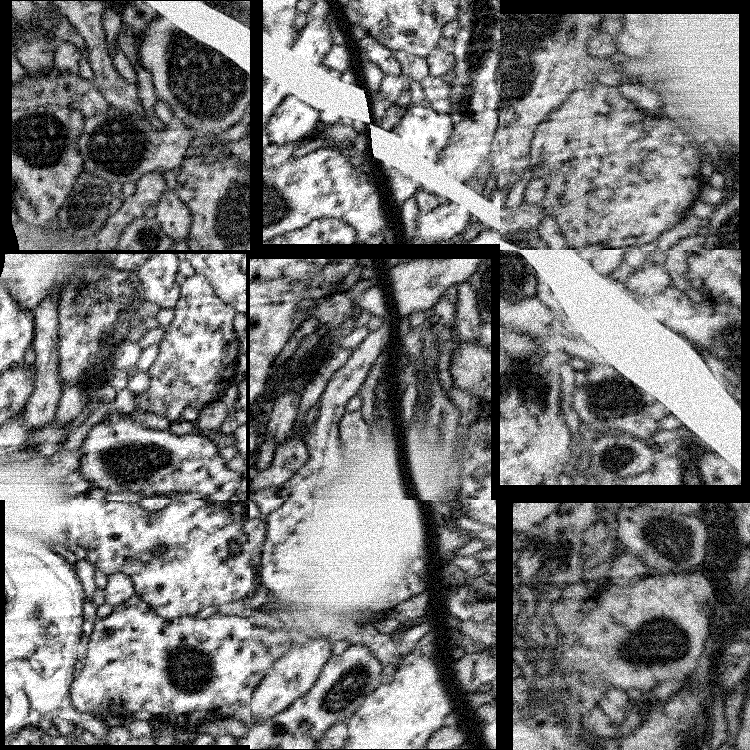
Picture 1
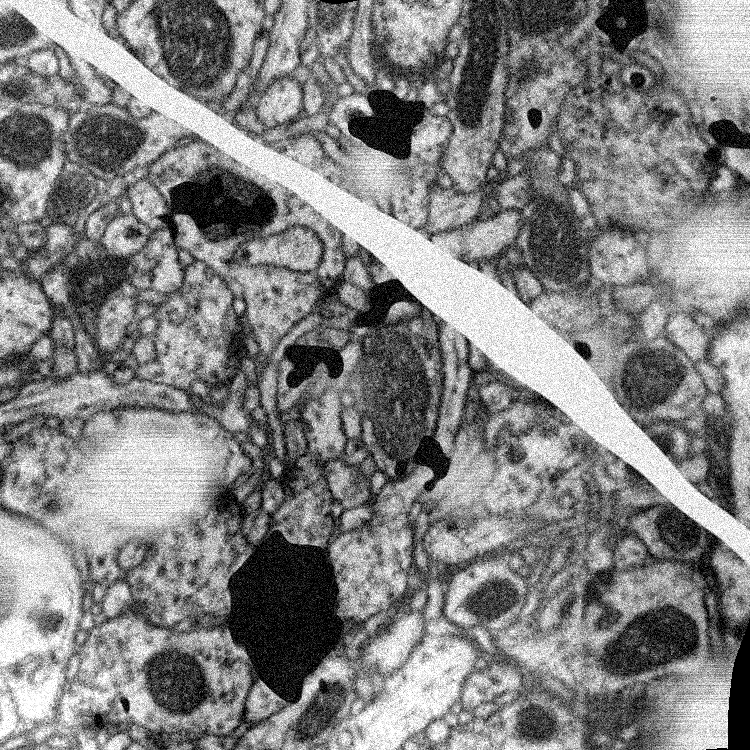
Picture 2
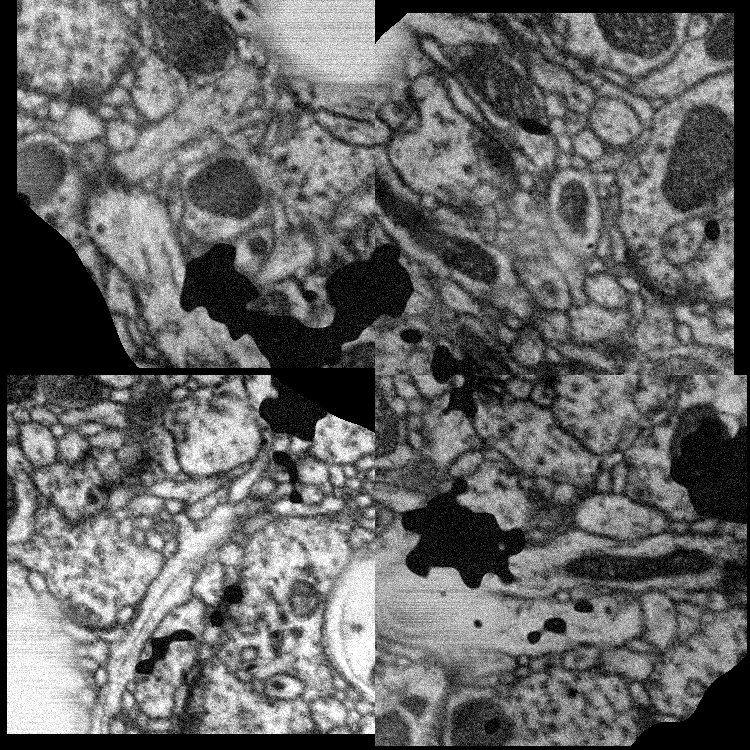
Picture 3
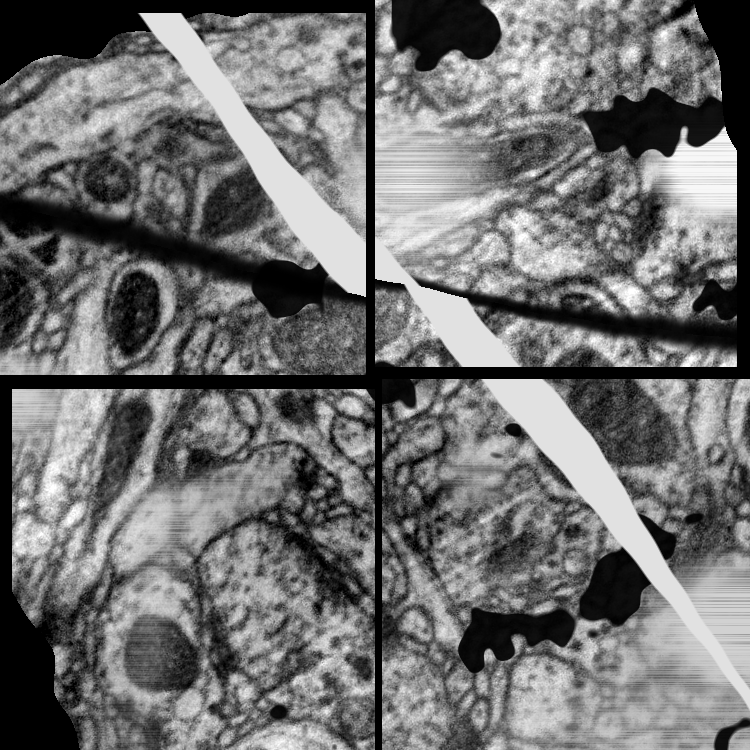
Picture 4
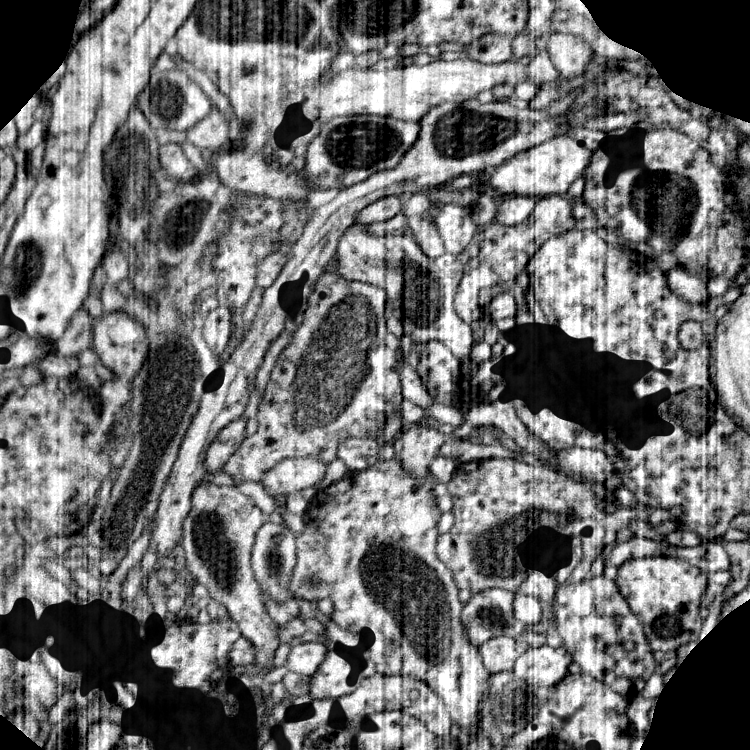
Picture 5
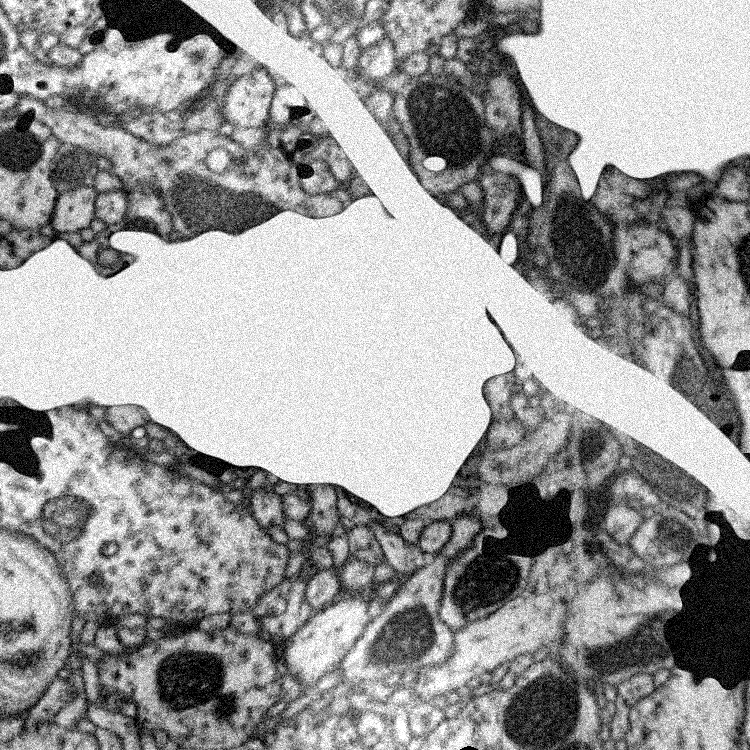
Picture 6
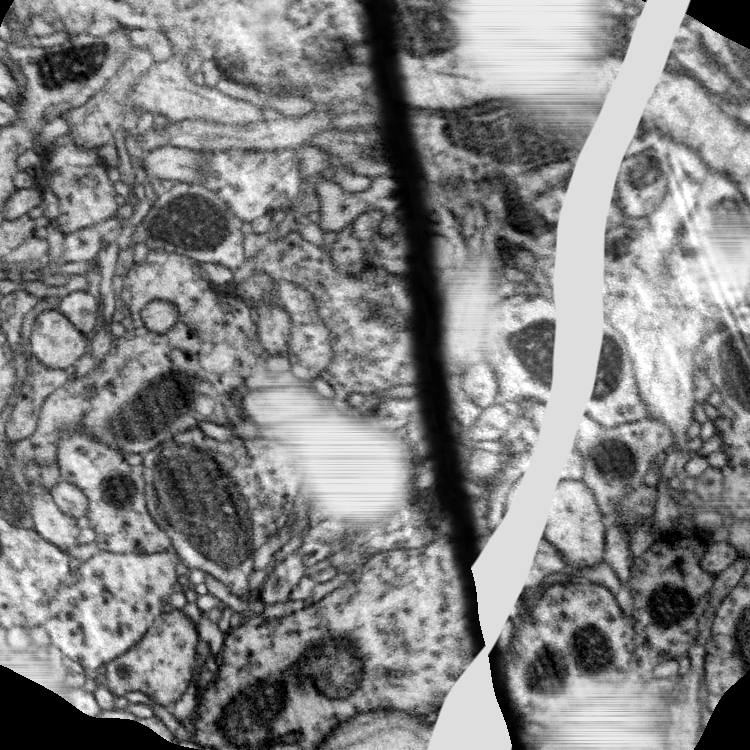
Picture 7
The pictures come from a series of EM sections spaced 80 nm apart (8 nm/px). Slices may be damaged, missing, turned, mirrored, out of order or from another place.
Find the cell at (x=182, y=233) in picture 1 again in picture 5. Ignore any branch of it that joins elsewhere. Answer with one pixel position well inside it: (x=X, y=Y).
(x=500, y=654)

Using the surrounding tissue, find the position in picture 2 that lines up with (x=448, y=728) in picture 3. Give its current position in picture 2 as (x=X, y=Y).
(x=559, y=700)

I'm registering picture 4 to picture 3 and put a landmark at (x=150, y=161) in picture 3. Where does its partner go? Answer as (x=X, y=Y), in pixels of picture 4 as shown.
(x=323, y=109)

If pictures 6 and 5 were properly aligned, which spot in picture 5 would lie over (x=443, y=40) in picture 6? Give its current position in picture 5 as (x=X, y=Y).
(x=191, y=626)

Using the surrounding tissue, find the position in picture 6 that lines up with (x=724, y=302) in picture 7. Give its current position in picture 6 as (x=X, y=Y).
(x=594, y=660)

